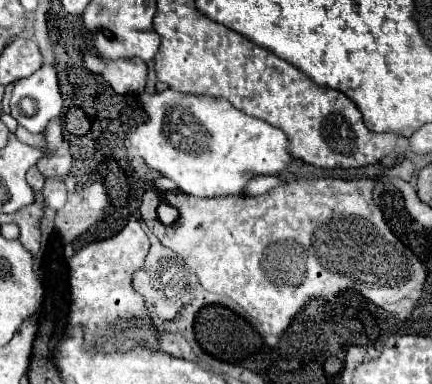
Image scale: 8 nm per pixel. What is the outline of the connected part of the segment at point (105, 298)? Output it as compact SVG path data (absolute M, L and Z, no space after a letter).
M129 218L129 222L115 236L91 242L69 258L69 326L81 326L87 348L101 352L129 352L139 342L151 350L159 350L159 330L145 306L145 298L133 288L133 274L143 268L149 252L149 236L143 226Z

